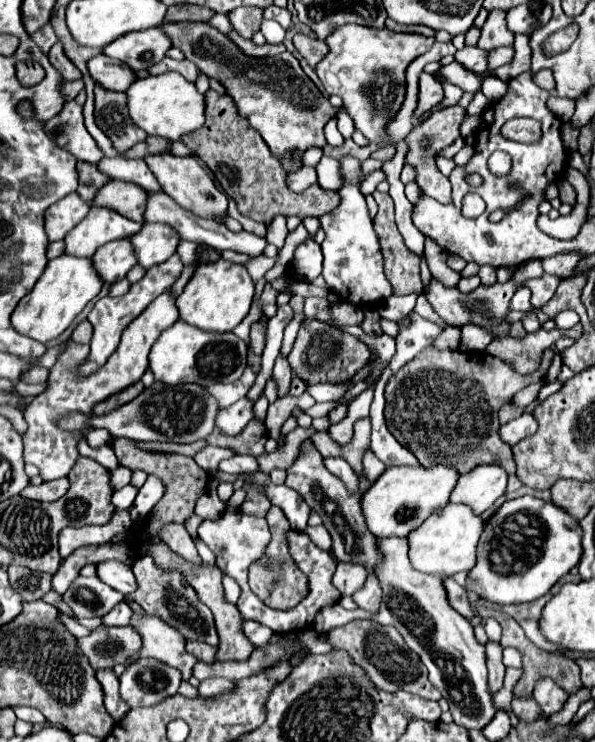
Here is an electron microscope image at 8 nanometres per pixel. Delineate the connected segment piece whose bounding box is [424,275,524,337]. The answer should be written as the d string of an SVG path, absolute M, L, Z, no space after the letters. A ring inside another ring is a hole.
M514 275L514 277L512 277L508 283L504 283L504 285L500 285L500 283L494 283L494 285L490 285L490 287L482 287L482 285L480 285L476 291L464 295L464 293L460 293L456 287L446 287L446 285L442 285L438 279L432 279L432 281L426 285L426 289L424 289L424 297L428 299L428 303L434 307L434 311L436 311L448 325L462 327L464 323L474 321L476 325L490 329L494 335L506 337L506 335L508 335L508 323L504 323L504 317L508 315L508 303L510 303L514 291L516 291L522 283L524 283L524 281L518 281L516 275Z

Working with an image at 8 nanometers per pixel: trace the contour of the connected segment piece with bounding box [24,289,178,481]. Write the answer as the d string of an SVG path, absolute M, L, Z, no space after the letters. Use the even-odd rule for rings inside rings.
M168 289L166 293L162 293L162 297L156 297L154 303L150 303L146 307L146 311L142 311L142 315L138 315L138 319L134 319L134 323L130 323L130 327L126 327L118 349L110 355L110 359L106 361L102 371L90 375L90 379L74 379L74 375L68 373L74 367L74 363L78 365L78 363L82 363L82 359L86 359L88 345L72 343L66 349L66 353L58 357L56 365L50 369L50 375L48 375L48 381L46 381L48 383L46 391L42 391L24 411L24 419L28 423L28 431L24 435L24 461L36 465L40 469L40 475L42 475L44 481L68 477L72 465L78 459L76 441L84 439L84 435L88 433L88 429L86 431L74 431L74 433L62 431L62 429L56 427L56 421L66 411L90 413L94 403L100 403L102 399L114 395L114 391L122 391L130 383L136 383L144 375L144 371L148 369L148 353L150 353L154 341L176 319L178 319L176 297L172 295L172 289Z

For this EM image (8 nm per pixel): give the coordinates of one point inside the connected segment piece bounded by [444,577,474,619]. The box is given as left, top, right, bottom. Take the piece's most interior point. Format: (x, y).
(458, 597)

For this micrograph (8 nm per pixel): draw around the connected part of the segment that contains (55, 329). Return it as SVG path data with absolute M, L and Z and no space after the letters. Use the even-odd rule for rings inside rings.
M62 253L60 257L48 263L46 271L42 273L34 289L20 299L16 311L12 313L12 323L18 333L30 335L40 343L48 343L50 339L56 339L68 329L74 317L100 293L102 285L104 283L94 271L90 257L74 257L68 253Z

